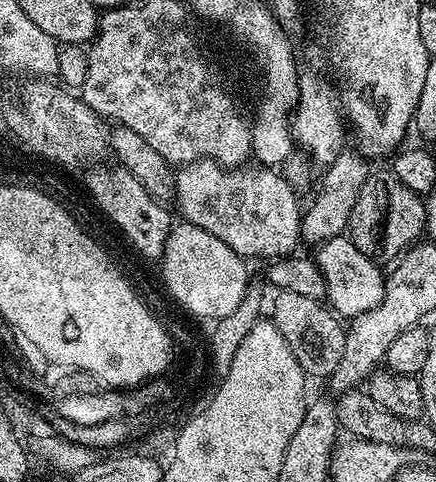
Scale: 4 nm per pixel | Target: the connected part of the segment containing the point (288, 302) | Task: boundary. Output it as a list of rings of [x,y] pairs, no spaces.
[[[282,290],[276,297],[271,320],[279,328],[283,340],[287,340],[287,348],[291,348],[299,368],[310,379],[327,380],[343,357],[346,327],[342,319],[324,301],[311,296],[299,296],[296,292]]]

